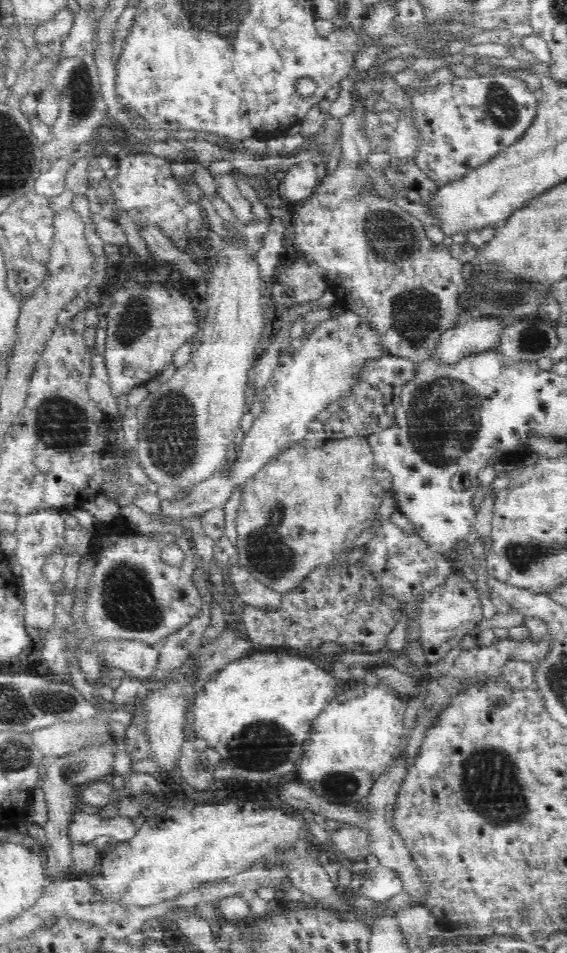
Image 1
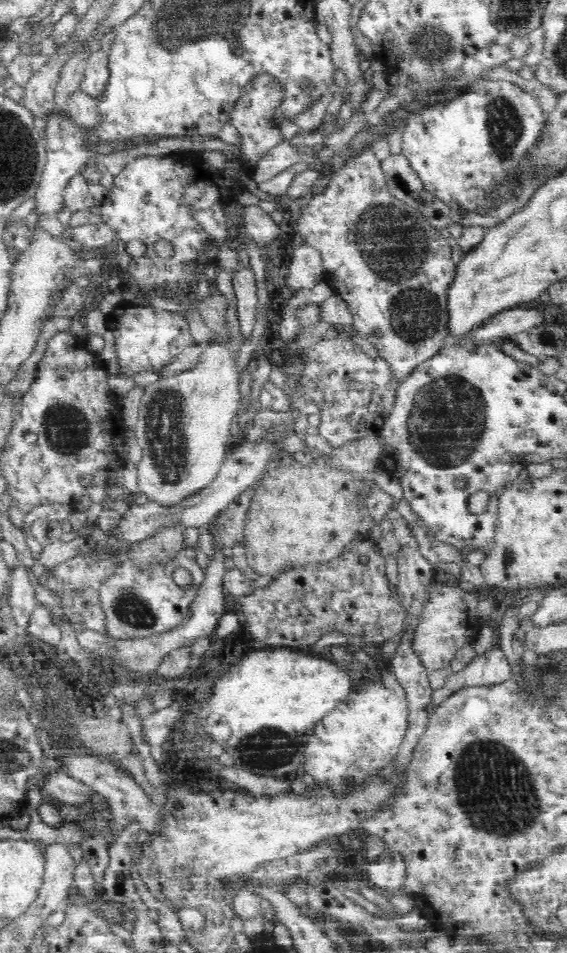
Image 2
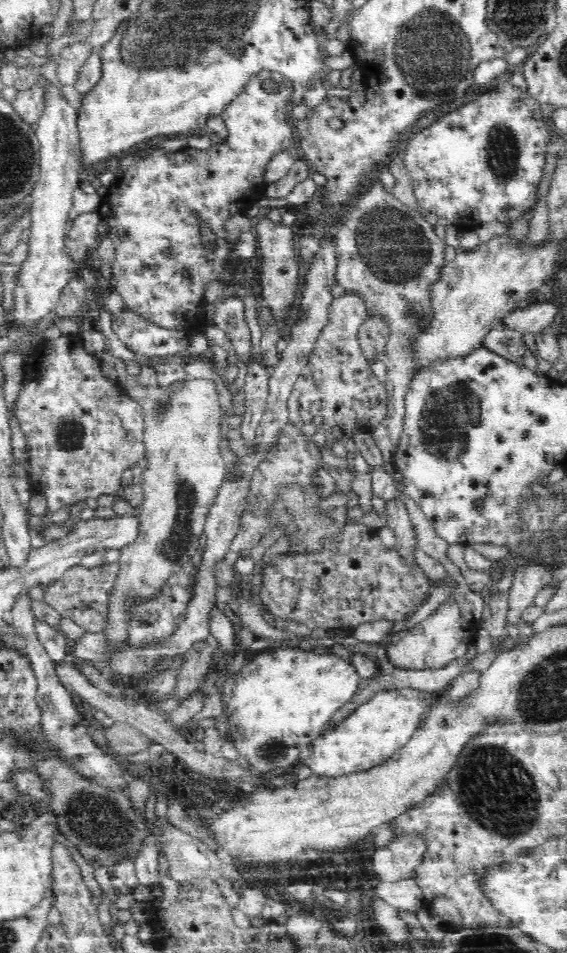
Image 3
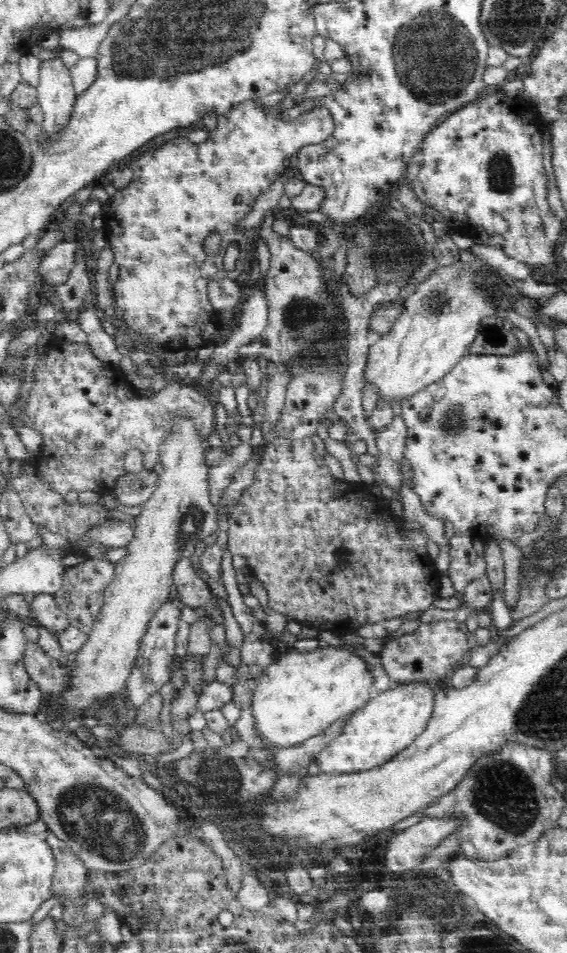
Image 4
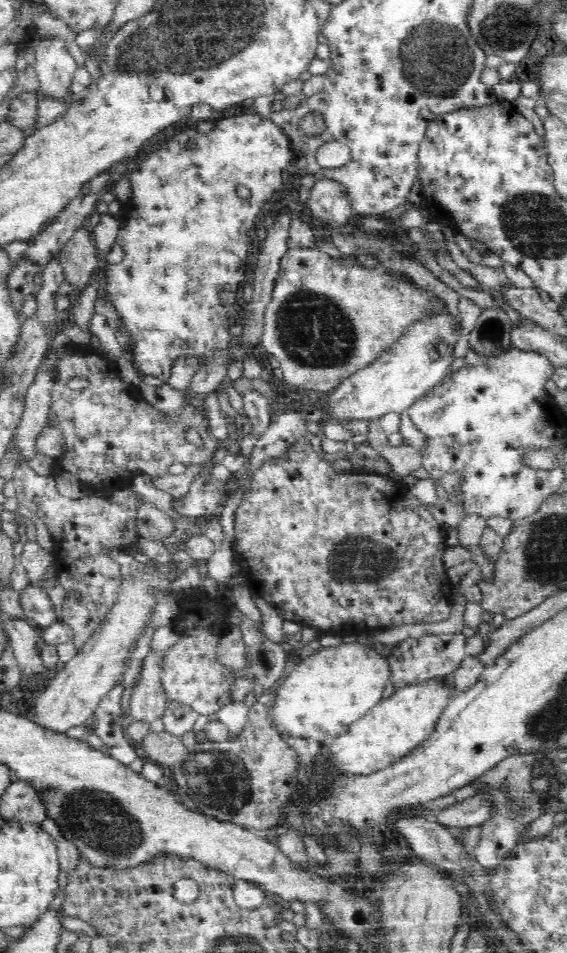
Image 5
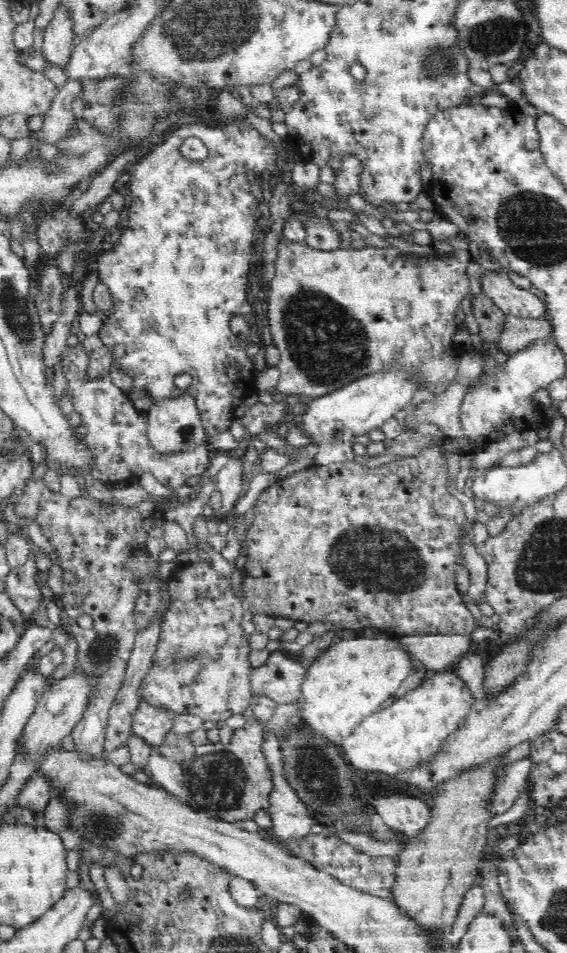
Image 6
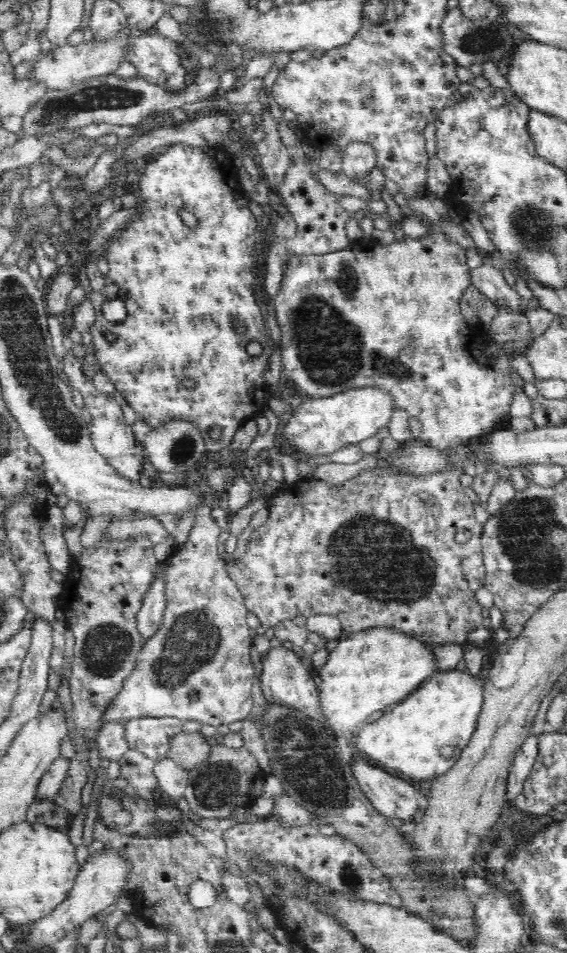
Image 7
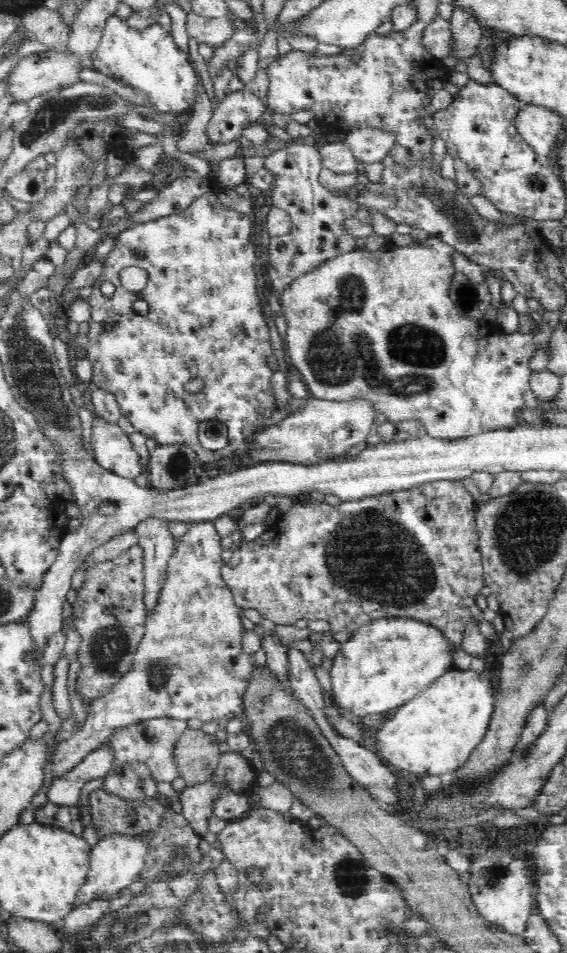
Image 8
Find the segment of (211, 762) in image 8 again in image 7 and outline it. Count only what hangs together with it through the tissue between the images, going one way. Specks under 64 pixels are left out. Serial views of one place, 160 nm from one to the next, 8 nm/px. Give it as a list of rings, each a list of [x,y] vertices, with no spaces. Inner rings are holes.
[[[180,731],[169,742],[167,757],[190,771],[208,756],[209,750],[210,744],[206,743],[206,737],[202,733]]]

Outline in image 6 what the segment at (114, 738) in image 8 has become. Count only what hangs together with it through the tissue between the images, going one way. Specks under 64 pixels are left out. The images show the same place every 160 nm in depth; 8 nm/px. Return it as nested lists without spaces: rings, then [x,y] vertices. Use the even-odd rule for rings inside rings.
[[[142,699],[133,712],[133,732],[144,738],[157,751],[162,739],[171,730],[175,716],[174,711]]]

